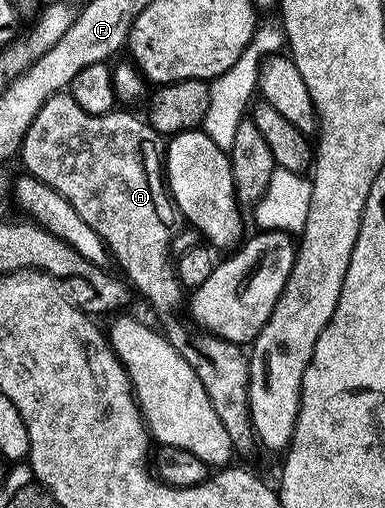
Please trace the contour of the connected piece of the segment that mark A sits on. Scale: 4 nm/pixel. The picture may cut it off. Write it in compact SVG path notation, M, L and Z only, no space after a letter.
M64 92L53 95L41 108L35 123L29 128L24 138L21 151L21 161L28 175L37 178L46 186L53 188L62 198L69 200L81 220L105 240L107 249L111 251L112 259L124 270L126 281L145 294L151 306L159 314L167 317L171 327L165 330L165 337L172 342L180 352L188 352L195 346L200 354L199 359L194 359L193 365L201 384L205 384L205 392L209 392L209 400L213 400L213 408L217 408L217 416L221 416L221 424L231 437L231 443L241 455L247 454L251 449L256 449L257 439L255 429L251 427L251 363L244 347L226 342L211 333L200 333L200 338L194 342L191 334L179 323L175 313L184 309L185 287L179 280L176 263L173 261L172 246L180 229L180 215L177 213L175 199L169 193L165 181L165 142L151 126L150 121L138 118L135 114L119 114L112 112L107 115L90 115L81 108L74 96Z

